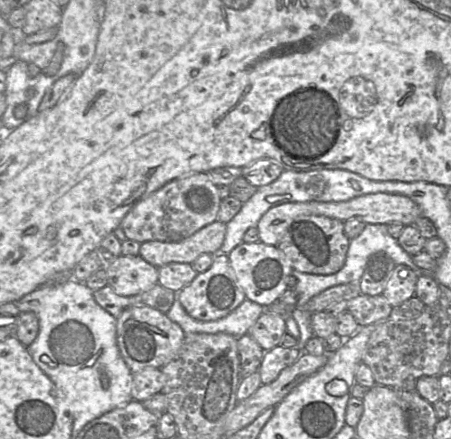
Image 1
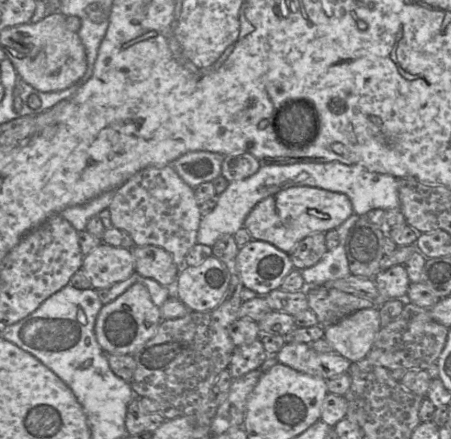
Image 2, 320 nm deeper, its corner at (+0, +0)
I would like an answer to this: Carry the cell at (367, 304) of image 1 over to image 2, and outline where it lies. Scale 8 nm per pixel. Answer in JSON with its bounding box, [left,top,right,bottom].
[305,286,376,329]

